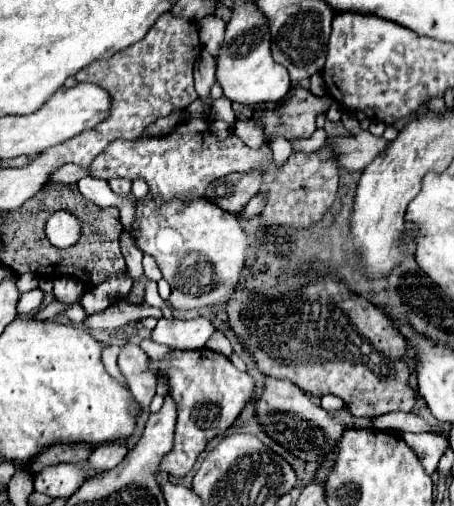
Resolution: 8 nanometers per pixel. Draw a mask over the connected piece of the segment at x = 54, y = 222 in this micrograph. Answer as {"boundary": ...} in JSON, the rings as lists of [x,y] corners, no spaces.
{"boundary":[[[57,211],[47,221],[47,239],[55,247],[71,247],[81,237],[81,221],[71,211]]]}

